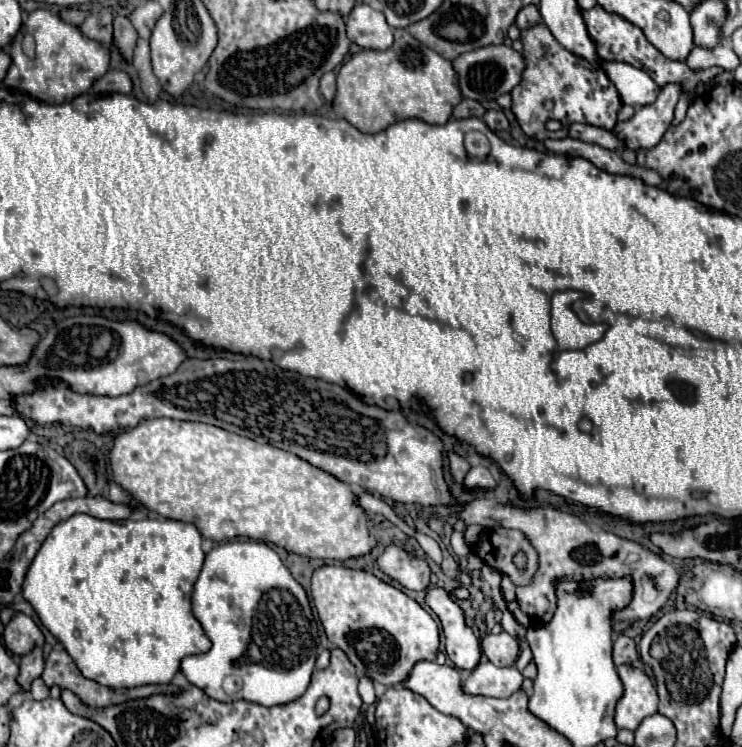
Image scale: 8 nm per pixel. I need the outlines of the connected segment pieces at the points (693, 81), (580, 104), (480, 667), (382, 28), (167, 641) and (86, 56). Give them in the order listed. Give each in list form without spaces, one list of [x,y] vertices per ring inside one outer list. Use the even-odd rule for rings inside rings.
[[[599,4],[593,6],[591,10],[585,10],[583,12],[583,20],[585,20],[587,32],[589,32],[589,36],[591,36],[593,44],[595,44],[595,52],[597,52],[597,56],[601,60],[617,60],[617,62],[627,62],[627,64],[631,64],[635,68],[641,68],[641,70],[649,72],[651,78],[659,86],[665,86],[669,82],[681,82],[685,92],[693,92],[699,82],[707,82],[713,76],[713,72],[719,74],[719,70],[721,70],[719,66],[709,66],[707,70],[691,70],[685,62],[671,60],[671,58],[663,56],[653,44],[649,44],[649,40],[645,38],[641,28],[637,28],[635,24],[623,20],[617,14],[605,12]]]
[[[541,22],[521,32],[523,52],[525,52],[525,76],[517,88],[513,88],[513,114],[517,116],[523,132],[535,140],[547,138],[565,138],[567,126],[573,122],[593,124],[607,130],[613,130],[617,124],[617,114],[621,110],[621,98],[617,96],[617,88],[613,88],[611,80],[605,76],[601,64],[587,62],[585,58],[575,56],[565,50],[553,36],[551,30]],[[545,102],[553,102],[553,110],[545,108]],[[555,118],[563,124],[561,132],[547,132],[545,122]]]
[[[479,662],[475,670],[463,680],[461,688],[465,694],[487,694],[491,698],[509,698],[521,688],[523,676],[515,666],[499,668],[491,662]]]
[[[357,4],[349,14],[347,36],[365,50],[387,50],[393,44],[393,28],[379,10],[367,4]]]
[[[77,514],[57,524],[45,538],[27,570],[23,596],[31,602],[43,626],[65,646],[85,678],[109,688],[169,684],[185,656],[211,648],[209,636],[191,612],[193,584],[205,560],[201,540],[197,526],[169,518],[111,522]]]
[[[51,10],[31,12],[23,24],[23,30],[35,38],[37,58],[27,58],[21,50],[21,40],[15,40],[15,46],[11,50],[13,64],[7,72],[5,82],[17,92],[29,92],[31,96],[37,96],[37,100],[45,100],[49,104],[63,104],[85,94],[109,70],[109,48],[97,40],[87,38],[77,26],[61,20]]]

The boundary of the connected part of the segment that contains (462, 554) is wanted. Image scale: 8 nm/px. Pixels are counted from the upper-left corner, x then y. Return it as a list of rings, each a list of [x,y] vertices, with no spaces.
[[[453,531],[450,542],[454,553],[459,558],[463,559],[469,556],[471,550],[465,543],[464,533]]]

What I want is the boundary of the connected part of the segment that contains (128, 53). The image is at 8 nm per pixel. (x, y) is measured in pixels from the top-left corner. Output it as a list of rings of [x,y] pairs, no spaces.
[[[115,16],[115,44],[119,46],[119,50],[125,54],[125,58],[131,60],[133,56],[133,46],[137,42],[137,32],[133,28],[133,24],[125,18],[125,16]]]

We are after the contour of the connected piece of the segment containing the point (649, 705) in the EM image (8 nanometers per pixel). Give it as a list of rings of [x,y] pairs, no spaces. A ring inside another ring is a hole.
[[[617,666],[623,682],[623,696],[615,708],[617,728],[635,730],[643,718],[657,712],[657,690],[649,676],[633,666]]]

